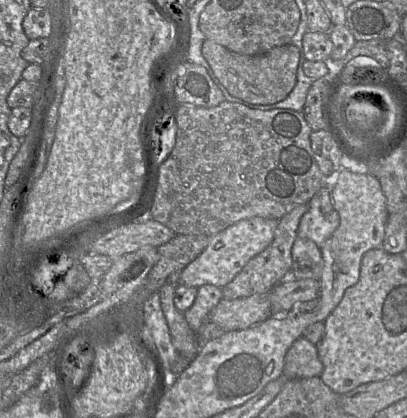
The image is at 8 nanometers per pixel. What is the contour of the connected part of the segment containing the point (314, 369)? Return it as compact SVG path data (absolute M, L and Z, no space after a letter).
M300 337L287 352L283 375L289 379L320 377L323 368L317 345Z

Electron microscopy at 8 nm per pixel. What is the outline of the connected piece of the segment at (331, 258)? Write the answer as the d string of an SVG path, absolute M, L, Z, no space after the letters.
M341 169L328 177L333 206L340 221L332 236L321 247L324 265L320 277L319 313L326 315L337 307L345 291L359 281L364 254L382 247L388 221L386 197L375 175Z

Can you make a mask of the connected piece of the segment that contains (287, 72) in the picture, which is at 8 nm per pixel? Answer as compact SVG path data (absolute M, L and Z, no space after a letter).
M205 39L202 55L217 79L232 96L252 104L269 105L284 100L297 81L300 50L293 43L275 47L263 55L250 57Z

